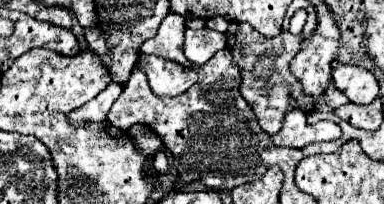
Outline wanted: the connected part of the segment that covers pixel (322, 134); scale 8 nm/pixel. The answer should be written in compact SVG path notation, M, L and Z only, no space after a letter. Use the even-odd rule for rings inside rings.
M295 109L285 115L283 127L277 135L273 135L273 143L279 147L295 147L303 149L305 145L311 143L321 143L321 141L333 141L341 135L339 125L331 121L319 121L317 125L307 125L305 123L305 113Z

